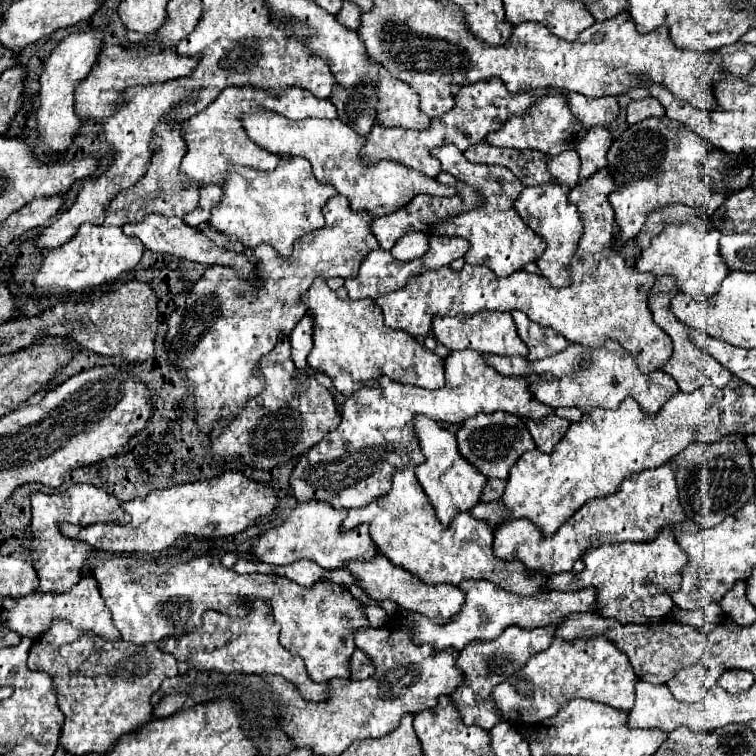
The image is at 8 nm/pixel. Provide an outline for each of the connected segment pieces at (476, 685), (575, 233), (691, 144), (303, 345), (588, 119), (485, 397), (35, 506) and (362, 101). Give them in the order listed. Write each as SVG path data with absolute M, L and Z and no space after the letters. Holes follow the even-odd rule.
M512 625L498 639L474 641L474 643L468 643L460 651L458 669L464 673L464 683L452 693L452 701L460 709L460 715L466 725L478 725L482 729L492 729L494 725L498 725L502 721L502 713L498 711L496 703L492 701L492 689L498 683L502 683L504 679L508 679L510 675L514 675L518 669L522 669L526 665L526 661L530 659L530 655L536 655L536 653L548 649L554 639L554 631L556 631L556 625L548 625L542 629L530 629L530 631L522 629L518 625ZM464 687L468 687L472 691L474 705L468 705L468 701L464 701Z
M546 183L538 187L528 187L520 193L520 197L514 203L514 209L524 219L524 223L546 241L546 251L538 259L538 267L542 275L550 281L552 287L566 287L570 285L570 259L574 257L578 249L578 241L582 237L584 225L578 215L578 209L568 203L566 187L558 183Z
M668 117L644 119L614 139L608 151L608 169L620 185L620 189L610 195L610 203L616 211L616 223L620 227L616 249L640 233L650 211L676 203L706 205L706 181L702 179L706 149L708 145L698 135Z
M306 313L298 325L294 327L294 331L290 333L290 343L292 343L292 359L296 363L298 369L308 369L306 357L312 351L312 331L314 331L314 321L312 317Z
M562 91L568 99L568 107L572 109L572 115L586 127L606 127L610 121L614 121L620 113L620 105L616 97L598 97L598 99L588 99L580 93L566 93Z
M464 349L446 357L446 385L442 389L428 391L390 379L382 379L380 387L362 387L346 399L340 427L316 443L298 461L290 479L292 493L298 501L324 501L336 509L364 507L390 491L392 475L396 471L416 467L424 461L412 431L416 415L430 415L434 421L462 423L478 413L506 411L524 419L542 421L546 415L554 413L554 409L536 401L530 391L534 381L538 381L538 375L500 375L486 363L482 353Z
M72 485L66 489L62 495L46 495L46 493L32 493L32 563L40 579L40 593L62 593L70 591L78 581L84 571L84 561L92 559L96 555L96 549L90 545L68 539L60 533L60 523L70 523L70 525L92 525L92 523L128 523L130 515L120 507L120 501L94 487L94 485Z
M360 83L354 89L336 87L330 95L330 101L338 109L338 119L358 131L360 135L368 135L376 121L376 103L378 95L372 91L370 83Z

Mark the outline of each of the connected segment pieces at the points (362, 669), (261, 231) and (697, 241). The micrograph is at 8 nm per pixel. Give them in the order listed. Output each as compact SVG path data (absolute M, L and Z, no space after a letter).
M360 649L354 651L350 667L352 667L352 675L350 675L352 679L368 679L368 677L374 675L374 669L376 669L372 659L364 651L360 651Z
M284 155L280 165L270 171L254 171L246 167L228 167L228 179L224 181L224 199L214 207L210 227L236 237L246 249L254 249L260 243L272 245L282 257L292 255L292 243L316 229L324 227L322 205L338 195L332 185L320 183L312 167L302 157Z
M698 219L684 225L666 225L664 231L652 239L650 247L642 251L642 257L636 261L636 269L654 273L658 277L672 275L678 279L682 293L694 297L696 301L708 299L714 295L714 291L718 291L722 279L728 275L726 263L720 255L720 237L722 233L710 219Z

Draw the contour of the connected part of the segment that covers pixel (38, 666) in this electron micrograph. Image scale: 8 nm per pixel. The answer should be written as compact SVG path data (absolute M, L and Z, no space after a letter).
M54 619L52 627L34 641L28 657L28 667L36 671L44 671L52 677L54 691L58 695L58 707L66 717L60 735L60 745L74 755L88 755L92 751L106 755L120 735L132 733L138 727L142 727L152 717L150 695L160 689L166 677L174 677L178 673L174 655L164 653L160 649L160 643L134 645L124 639L106 641L94 633L74 629L64 619Z

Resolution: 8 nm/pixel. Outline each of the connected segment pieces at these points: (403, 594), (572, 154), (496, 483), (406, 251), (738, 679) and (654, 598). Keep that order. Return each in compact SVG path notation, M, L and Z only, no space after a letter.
M378 555L372 561L354 561L354 563L348 565L348 569L358 579L358 587L362 587L372 599L376 599L376 601L392 599L402 609L426 615L434 621L454 617L462 609L464 599L466 599L462 589L458 589L454 585L426 585L416 575L408 573L406 569L402 569L398 565L392 565L384 555Z
M570 149L570 151L564 151L562 155L550 157L548 171L558 183L568 185L570 189L576 187L580 183L580 157L578 157L578 153L574 149Z
M490 479L488 485L486 485L486 491L482 493L482 501L498 501L504 493L504 487L506 487L506 481L504 479Z
M408 233L392 247L392 255L400 261L422 257L426 251L428 251L428 237L424 233Z
M726 671L726 675L722 675L718 679L718 685L732 695L748 691L752 687L752 683L754 683L754 677L746 671Z
M664 527L654 541L624 541L590 549L584 555L584 565L586 567L582 573L552 575L546 589L578 591L592 585L598 591L598 613L604 617L614 617L620 623L648 623L654 619L664 619L674 607L670 593L678 591L682 579L684 549L676 543L674 533Z

